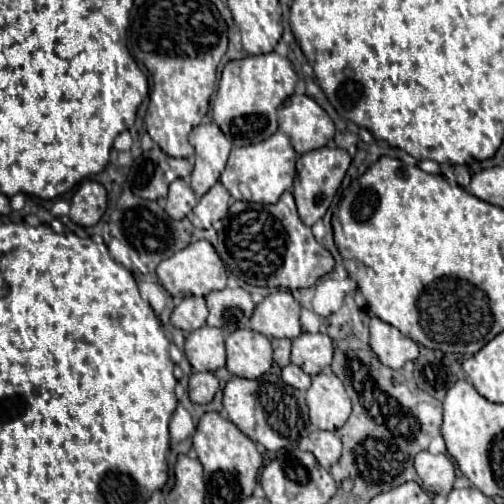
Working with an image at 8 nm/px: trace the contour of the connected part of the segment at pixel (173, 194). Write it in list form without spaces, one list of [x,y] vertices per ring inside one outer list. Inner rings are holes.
[[[177,178],[175,182],[169,184],[169,196],[167,196],[165,210],[171,218],[175,220],[185,218],[195,208],[195,204],[197,204],[197,196],[183,178]]]

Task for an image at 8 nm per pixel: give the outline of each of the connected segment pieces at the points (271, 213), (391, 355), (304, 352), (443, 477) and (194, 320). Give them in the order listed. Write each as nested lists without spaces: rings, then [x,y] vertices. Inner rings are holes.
[[[283,192],[275,204],[233,202],[221,224],[215,250],[225,266],[247,284],[287,290],[309,288],[335,266],[333,256],[301,222],[291,192]]]
[[[371,318],[369,322],[369,340],[377,358],[389,368],[401,368],[407,360],[419,356],[419,348],[409,336],[379,318]]]
[[[303,332],[297,338],[293,338],[291,362],[297,364],[303,372],[315,376],[325,366],[331,366],[331,360],[333,360],[333,344],[327,334]]]
[[[419,452],[415,456],[415,470],[423,480],[423,488],[433,494],[447,496],[455,482],[455,468],[449,456]]]
[[[197,296],[183,298],[181,304],[171,314],[171,324],[175,328],[181,328],[183,332],[193,332],[205,326],[205,320],[207,320],[205,298],[197,298]]]

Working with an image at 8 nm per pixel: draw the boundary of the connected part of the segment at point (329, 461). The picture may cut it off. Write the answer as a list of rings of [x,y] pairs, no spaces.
[[[317,432],[313,454],[323,468],[331,468],[341,458],[341,440],[335,432]]]

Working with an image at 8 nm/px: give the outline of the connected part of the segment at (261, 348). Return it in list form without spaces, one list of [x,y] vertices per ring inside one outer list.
[[[235,330],[225,338],[227,370],[241,378],[259,378],[273,364],[271,342],[255,330]]]

